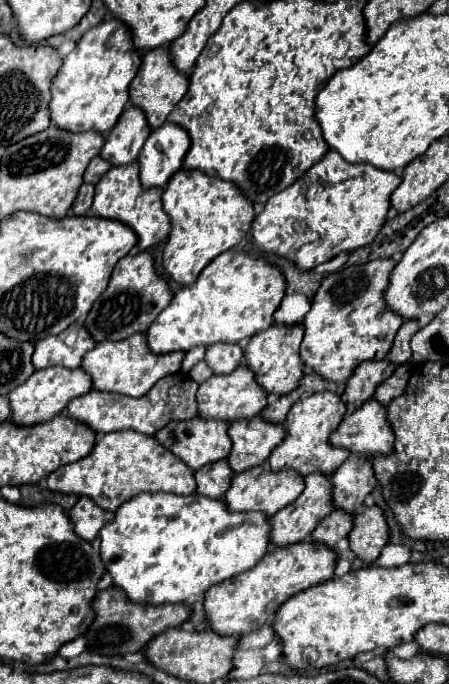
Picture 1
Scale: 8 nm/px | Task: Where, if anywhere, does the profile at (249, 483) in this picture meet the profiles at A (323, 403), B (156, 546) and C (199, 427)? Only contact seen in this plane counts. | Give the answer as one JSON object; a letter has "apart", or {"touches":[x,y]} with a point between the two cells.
{"A":{"touches":[283,470]},"B":{"touches":[242,511]},"C":"apart"}

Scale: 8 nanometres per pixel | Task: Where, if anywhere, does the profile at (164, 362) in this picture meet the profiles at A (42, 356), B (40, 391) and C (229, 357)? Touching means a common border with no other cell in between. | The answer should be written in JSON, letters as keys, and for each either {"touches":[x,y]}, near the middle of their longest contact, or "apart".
{"A":{"touches":[85,354]},"B":{"touches":[87,375]},"C":"apart"}

